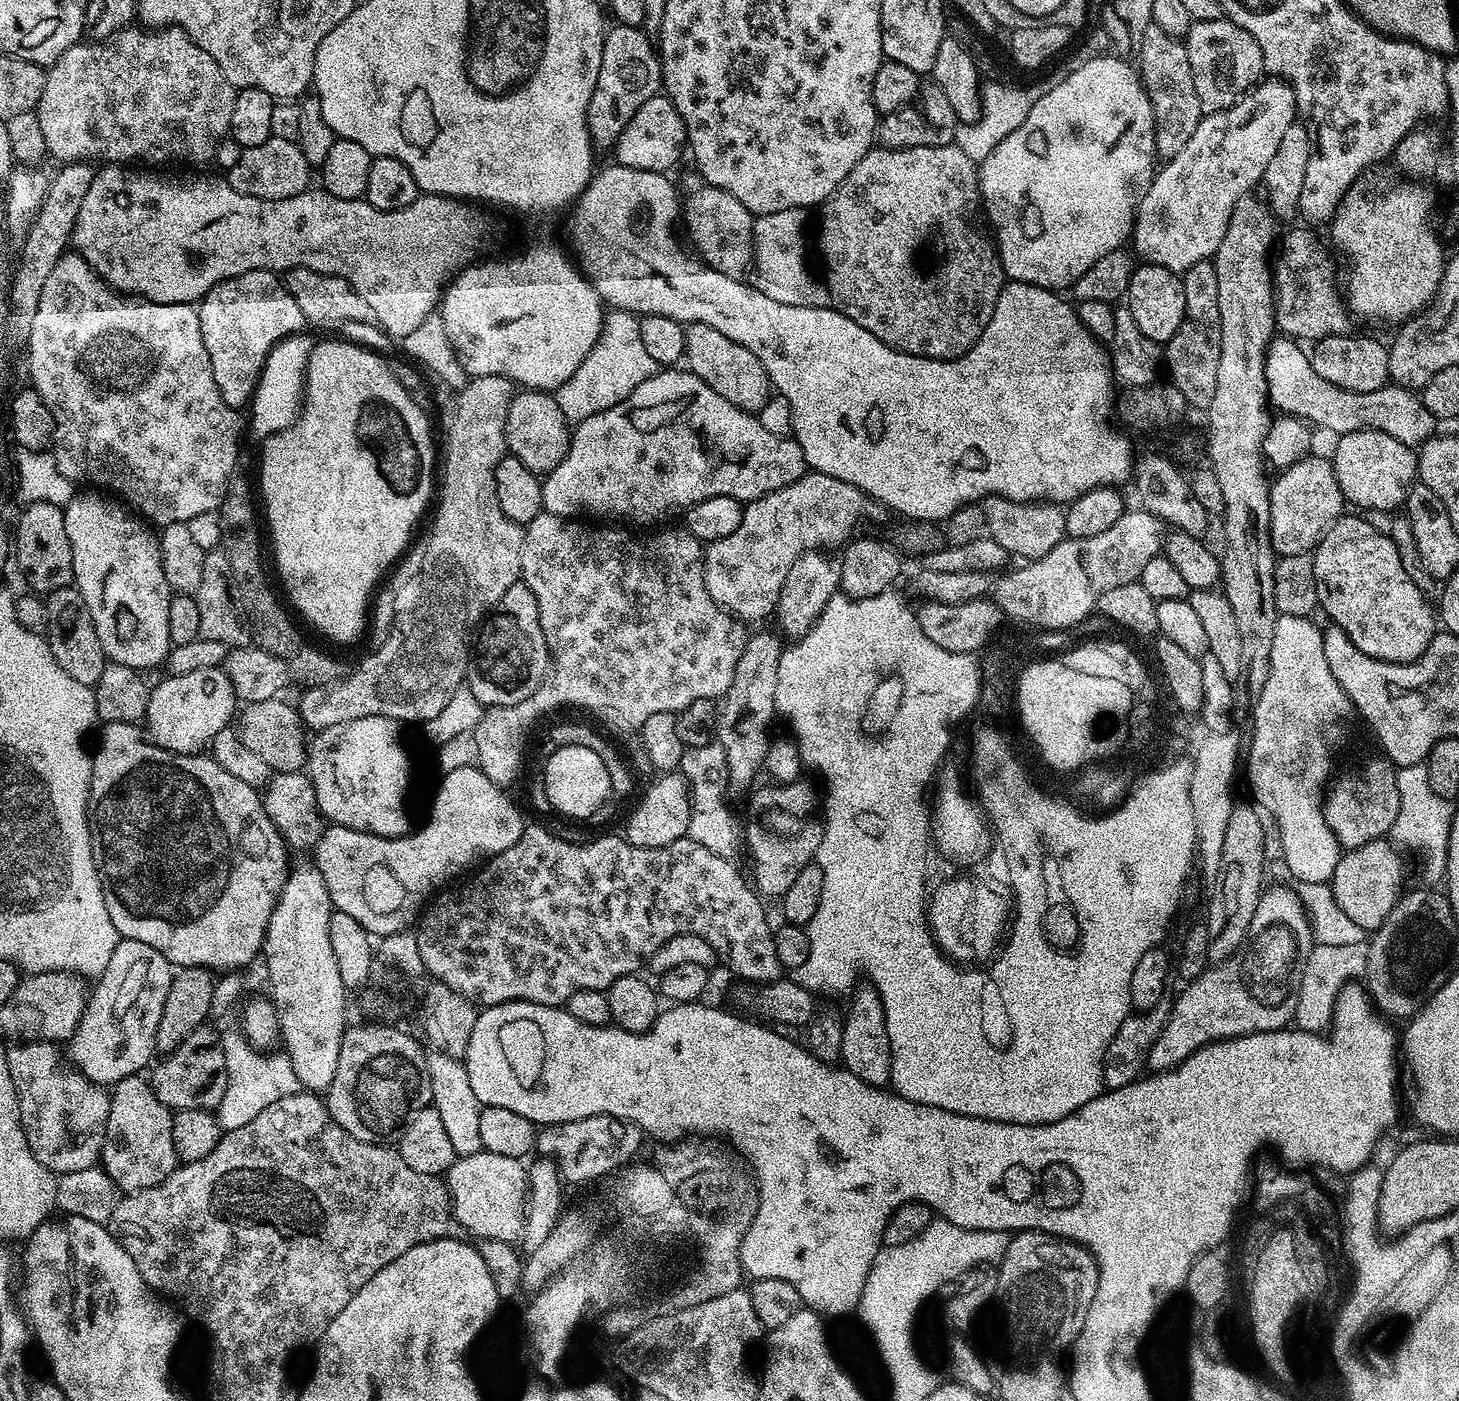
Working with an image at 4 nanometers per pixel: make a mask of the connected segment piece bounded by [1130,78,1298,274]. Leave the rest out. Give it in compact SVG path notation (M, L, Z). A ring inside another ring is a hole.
M1268 78L1256 85L1244 99L1224 112L1205 115L1198 130L1190 134L1190 142L1182 146L1167 161L1164 169L1157 171L1152 178L1148 193L1142 198L1140 210L1136 213L1136 222L1132 229L1130 244L1136 247L1135 255L1141 261L1157 264L1170 272L1183 274L1195 264L1212 260L1222 238L1226 235L1227 224L1231 220L1234 204L1238 198L1251 193L1256 184L1263 181L1266 168L1278 154L1286 132L1294 127L1298 120L1296 99L1288 84L1279 78Z

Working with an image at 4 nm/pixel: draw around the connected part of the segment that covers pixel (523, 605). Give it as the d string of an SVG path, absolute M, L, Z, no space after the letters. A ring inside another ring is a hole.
M518 582L502 594L491 612L480 621L468 653L466 686L481 706L505 708L526 702L550 671L548 636L542 630L534 590Z

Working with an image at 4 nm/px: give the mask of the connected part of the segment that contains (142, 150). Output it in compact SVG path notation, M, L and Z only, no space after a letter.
M129 26L116 33L115 36L103 42L77 42L70 46L47 69L46 90L42 90L42 98L36 107L38 126L42 126L42 138L46 138L48 156L56 162L97 162L96 160L108 160L109 165L124 166L127 160L145 160L148 164L164 164L167 160L184 160L188 164L204 164L215 157L218 146L229 135L230 114L234 114L234 102L236 101L237 88L222 74L218 62L202 50L180 28L161 28L159 30L145 30L140 26Z

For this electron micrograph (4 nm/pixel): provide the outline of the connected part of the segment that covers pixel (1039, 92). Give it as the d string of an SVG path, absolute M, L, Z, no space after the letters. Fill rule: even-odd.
M1065 69L1058 70L1050 75L1048 79L1032 86L1014 86L1002 82L985 83L981 89L982 114L973 124L960 124L956 126L953 143L968 158L977 162L983 162L990 153L1009 138L1025 122L1033 109L1034 103L1044 97L1047 93L1062 82L1067 76Z

